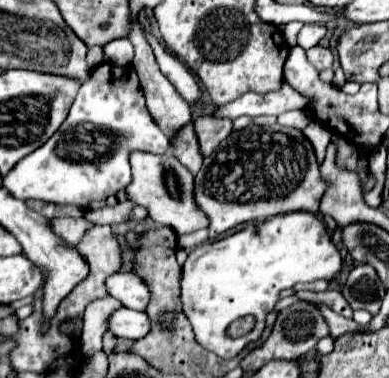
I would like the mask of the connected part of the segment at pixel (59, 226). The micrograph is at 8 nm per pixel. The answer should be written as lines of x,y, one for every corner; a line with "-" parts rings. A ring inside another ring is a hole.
52,219
50,221
52,225
52,231
62,239
66,241
68,245
76,245
82,235
86,233
86,229
90,229
92,225
86,221
86,219

